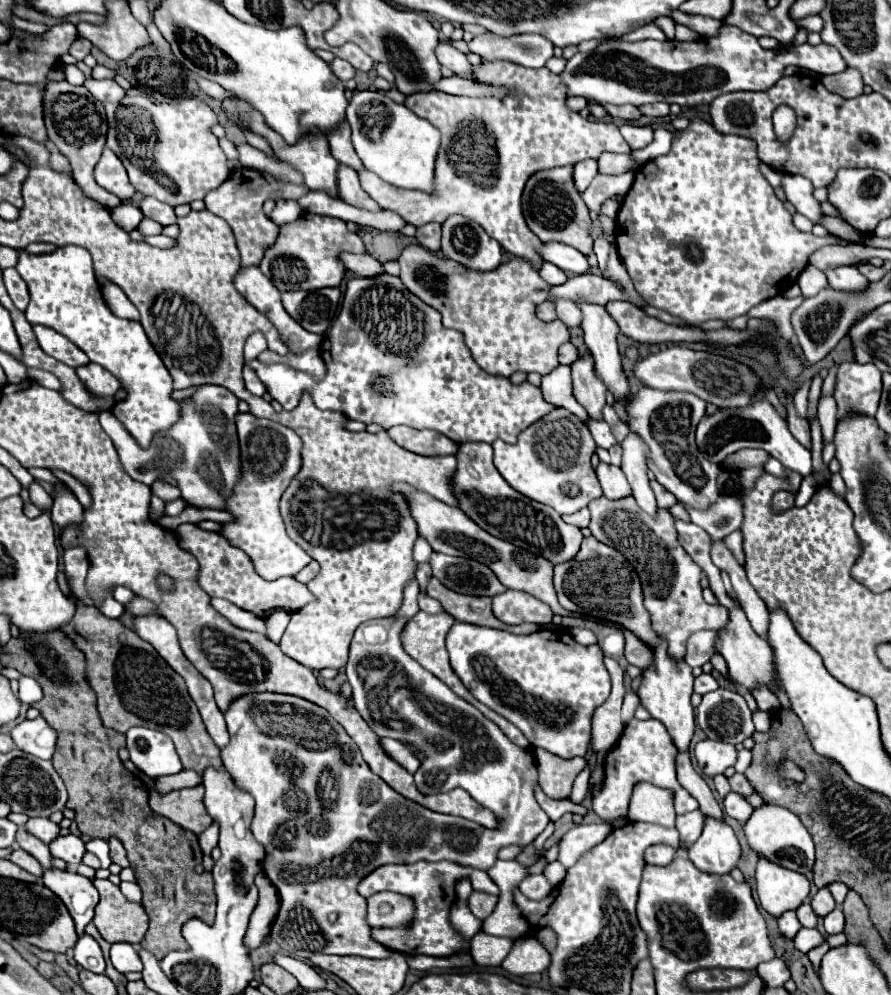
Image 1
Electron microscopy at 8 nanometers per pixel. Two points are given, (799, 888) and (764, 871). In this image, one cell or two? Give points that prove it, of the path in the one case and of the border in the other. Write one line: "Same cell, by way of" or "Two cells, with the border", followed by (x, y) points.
Same cell, by way of (778, 886)

